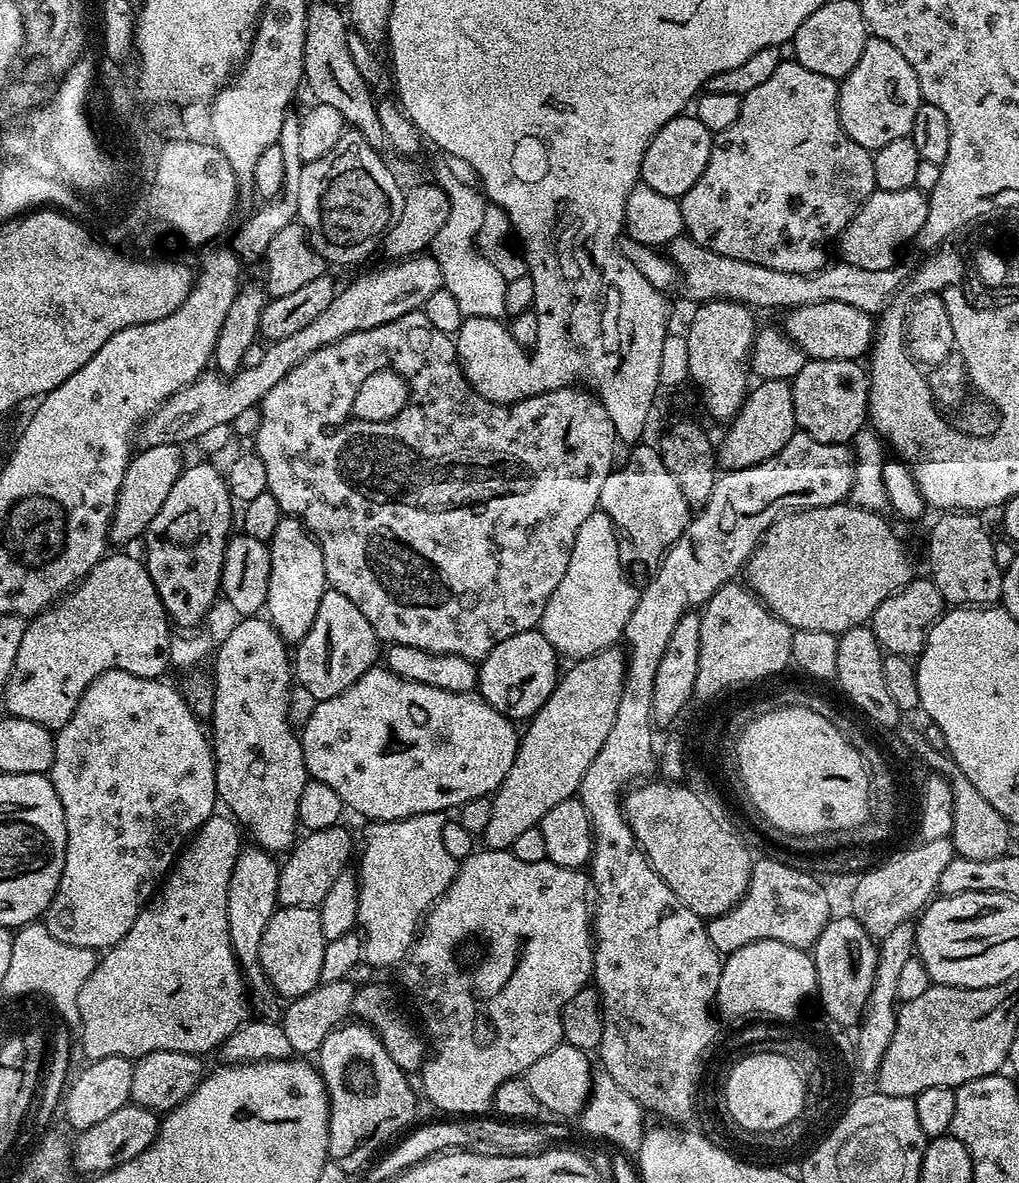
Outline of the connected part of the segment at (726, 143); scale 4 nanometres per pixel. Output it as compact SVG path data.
M780 61L778 70L774 70L774 74L770 74L770 78L766 78L766 82L761 82L759 86L754 86L754 90L747 92L740 102L740 109L738 110L738 118L734 118L734 126L726 126L726 130L715 133L712 138L712 149L710 150L710 162L706 162L706 170L702 174L702 178L698 178L698 182L694 182L694 186L690 186L690 190L686 190L686 194L679 197L679 204L682 212L682 222L684 223L684 232L693 240L698 242L698 246L707 246L710 250L714 250L718 254L726 254L726 258L738 258L742 262L754 262L758 266L770 266L770 270L784 270L786 274L810 274L823 268L825 264L829 263L830 256L828 256L828 243L835 241L840 233L844 231L845 226L854 218L854 214L866 202L866 198L870 198L872 192L877 191L876 183L874 182L874 162L872 161L873 153L869 149L858 146L858 142L854 142L844 133L844 127L840 121L838 114L838 98L840 97L840 90L837 81L826 78L826 74L814 74L814 70L806 70L806 66L792 61Z

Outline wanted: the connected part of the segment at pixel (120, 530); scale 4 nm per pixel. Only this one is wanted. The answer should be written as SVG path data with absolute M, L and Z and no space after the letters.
M179 444L141 447L128 461L120 493L116 495L116 509L108 524L108 539L113 545L128 546L124 544L131 540L139 541L147 532L150 522L154 522L154 514L162 510L162 502L166 502L170 489L186 467L186 459L180 452L183 451Z

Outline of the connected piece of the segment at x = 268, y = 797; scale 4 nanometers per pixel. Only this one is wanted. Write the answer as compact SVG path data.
M259 615L249 616L241 619L237 628L227 635L214 655L215 662L216 673L210 684L210 743L212 756L216 760L216 794L219 803L223 807L225 804L229 808L225 809L231 813L237 825L256 839L253 840L255 847L273 854L287 853L298 839L298 806L302 790L310 779L304 765L300 737L290 719L290 705L294 699L294 664L290 659L289 645L272 627L271 620Z

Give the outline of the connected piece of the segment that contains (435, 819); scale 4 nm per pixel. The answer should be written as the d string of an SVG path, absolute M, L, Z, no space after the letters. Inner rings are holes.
M443 812L414 814L401 820L373 823L364 844L358 867L358 918L362 933L362 956L373 969L392 968L403 964L416 943L428 909L443 896L456 877L458 861L442 843L446 823Z

